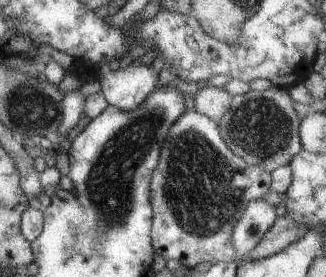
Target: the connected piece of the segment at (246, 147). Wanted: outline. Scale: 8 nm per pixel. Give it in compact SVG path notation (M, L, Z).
M274 84L266 91L249 90L244 95L234 95L228 109L216 122L220 137L228 149L248 165L258 165L261 169L272 172L275 168L288 164L302 150L298 115L292 104L287 91L280 84Z

